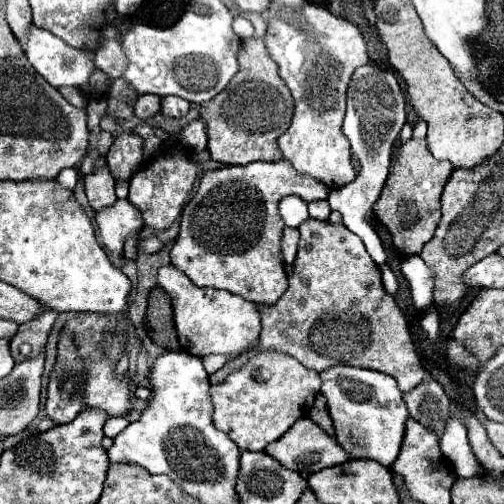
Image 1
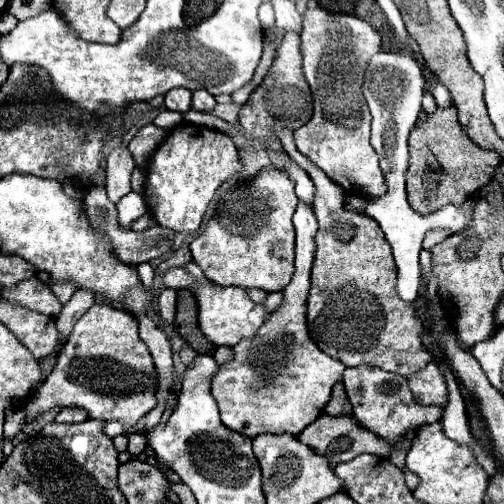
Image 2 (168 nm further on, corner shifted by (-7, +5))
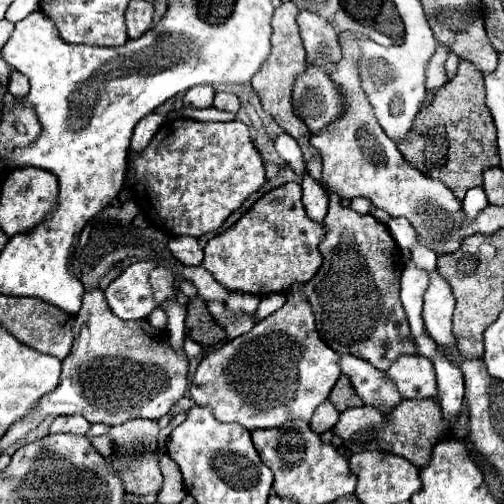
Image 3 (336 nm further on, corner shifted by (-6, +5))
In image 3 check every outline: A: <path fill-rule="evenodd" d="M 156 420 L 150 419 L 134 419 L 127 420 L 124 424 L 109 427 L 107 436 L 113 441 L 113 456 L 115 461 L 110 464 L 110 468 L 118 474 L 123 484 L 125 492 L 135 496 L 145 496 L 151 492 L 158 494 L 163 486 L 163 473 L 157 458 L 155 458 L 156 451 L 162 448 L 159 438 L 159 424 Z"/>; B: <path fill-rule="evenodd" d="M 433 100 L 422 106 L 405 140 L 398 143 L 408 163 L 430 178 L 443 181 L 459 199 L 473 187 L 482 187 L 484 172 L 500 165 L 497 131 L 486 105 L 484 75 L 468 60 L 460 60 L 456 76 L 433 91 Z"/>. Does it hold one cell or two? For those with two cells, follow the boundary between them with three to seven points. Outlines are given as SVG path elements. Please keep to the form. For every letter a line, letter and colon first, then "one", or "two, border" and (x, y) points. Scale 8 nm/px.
A: one
B: one

